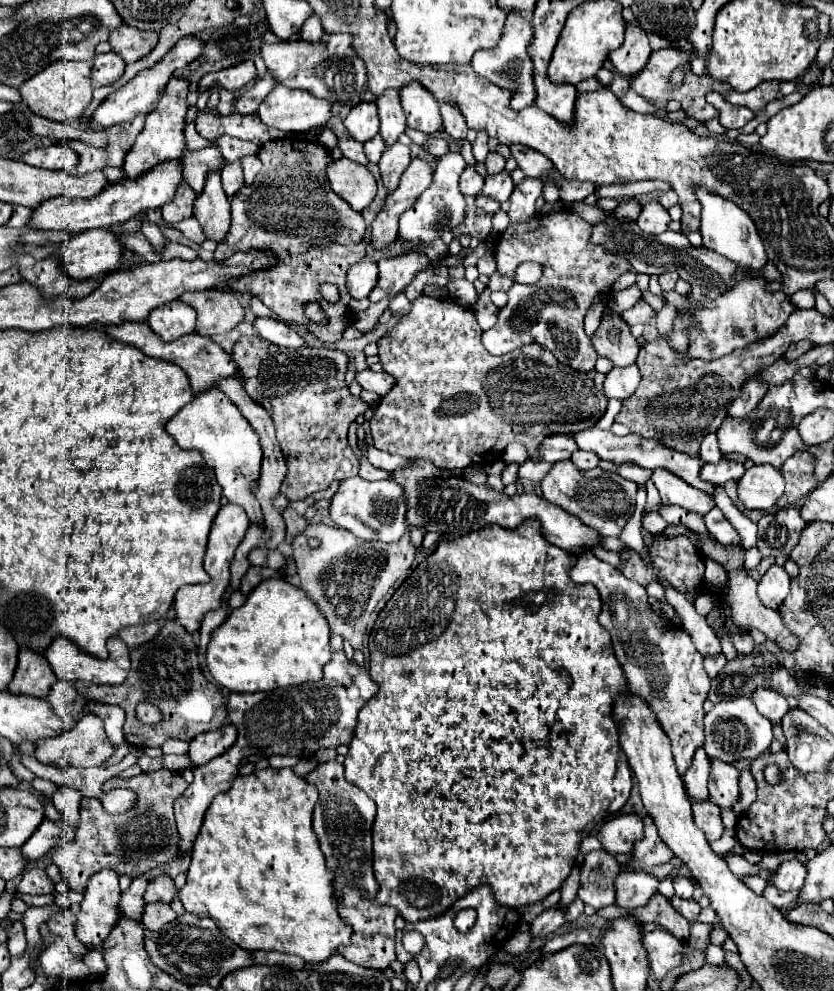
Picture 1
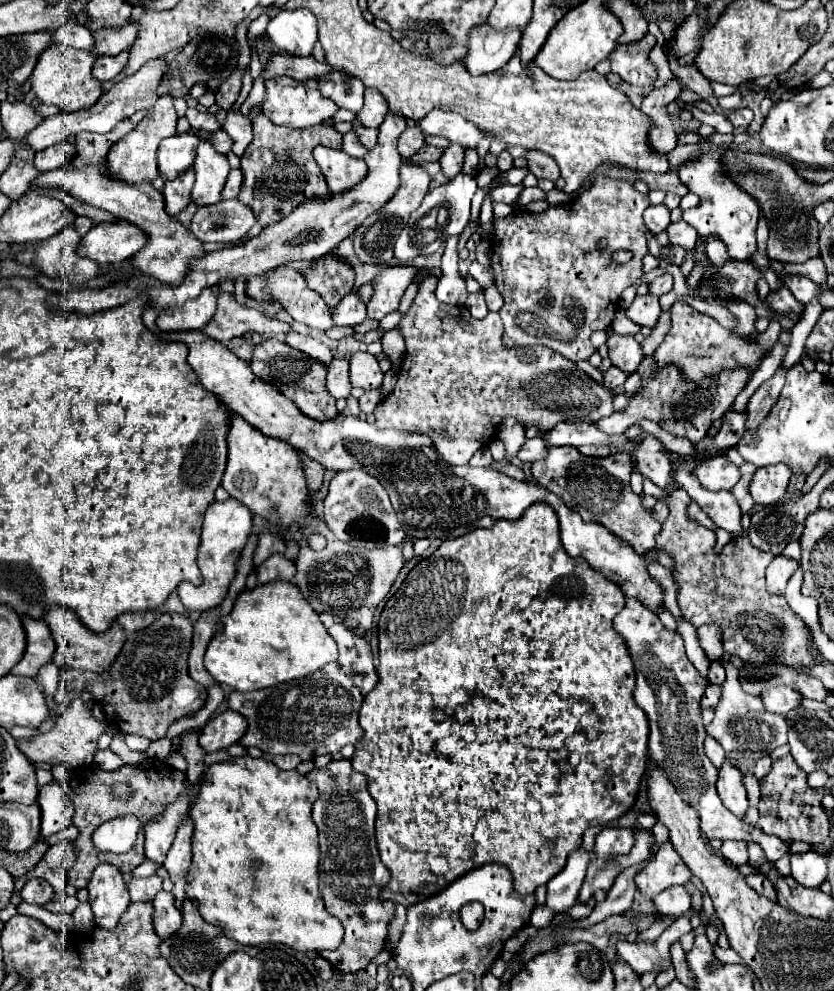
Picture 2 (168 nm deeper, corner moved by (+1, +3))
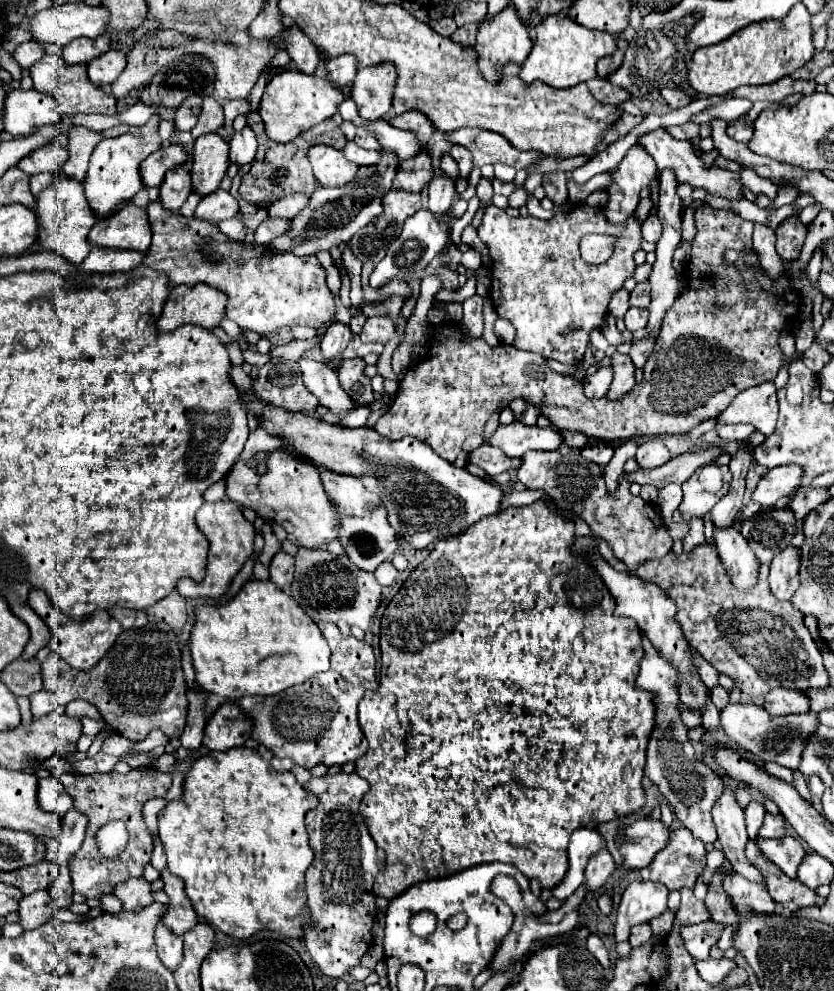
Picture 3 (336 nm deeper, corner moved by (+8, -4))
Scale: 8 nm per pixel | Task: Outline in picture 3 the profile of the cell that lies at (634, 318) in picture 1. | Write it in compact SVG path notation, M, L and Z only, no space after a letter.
M630 308L624 316L626 320L626 328L630 332L636 332L636 330L642 330L648 322L648 310L646 308Z

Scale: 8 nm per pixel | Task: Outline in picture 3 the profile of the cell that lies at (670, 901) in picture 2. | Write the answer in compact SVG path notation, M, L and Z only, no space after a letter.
M632 882L622 892L616 914L616 942L624 942L630 936L630 930L638 924L644 924L662 912L666 912L668 890L664 884L654 882Z

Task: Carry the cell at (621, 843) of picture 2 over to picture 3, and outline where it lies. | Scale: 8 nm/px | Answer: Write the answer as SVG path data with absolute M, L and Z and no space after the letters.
M600 850L598 854L594 854L588 864L586 864L586 872L584 872L584 882L588 892L596 892L600 890L606 880L612 876L614 872L614 860L610 856L610 852Z

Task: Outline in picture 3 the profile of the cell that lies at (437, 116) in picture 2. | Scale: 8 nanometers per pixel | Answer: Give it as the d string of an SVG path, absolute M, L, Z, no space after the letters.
M460 128L450 136L454 144L462 144L472 152L476 166L504 162L510 166L518 166L518 170L528 170L544 158L538 156L538 152L518 152L504 136L486 132L482 128Z

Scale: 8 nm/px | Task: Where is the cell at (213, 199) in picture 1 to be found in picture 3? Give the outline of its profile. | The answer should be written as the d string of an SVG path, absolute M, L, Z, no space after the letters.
M218 132L202 134L192 148L192 188L208 196L218 190L220 180L226 176L228 162L228 142Z

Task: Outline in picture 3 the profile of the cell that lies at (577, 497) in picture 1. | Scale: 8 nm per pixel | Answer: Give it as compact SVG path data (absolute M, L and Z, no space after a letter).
M562 442L560 448L550 452L526 452L522 456L522 466L518 468L518 482L528 490L546 492L558 506L574 510L598 538L610 542L616 558L620 558L630 572L634 572L638 564L644 564L644 560L662 558L672 550L672 538L660 512L640 496L632 496L626 478L620 482L616 494L610 496L602 478L602 468L584 460L578 448L568 448L568 444Z

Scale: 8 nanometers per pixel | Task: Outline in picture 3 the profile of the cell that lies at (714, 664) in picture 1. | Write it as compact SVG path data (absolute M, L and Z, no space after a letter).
M716 686L710 690L710 698L712 698L714 706L722 712L722 708L726 708L726 704L728 704L728 690L724 690L722 686Z

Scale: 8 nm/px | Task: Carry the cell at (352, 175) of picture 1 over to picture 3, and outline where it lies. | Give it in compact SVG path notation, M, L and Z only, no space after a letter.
M318 144L310 148L308 158L310 158L316 180L326 188L346 186L356 176L358 164L350 164L350 160L342 156L342 150L330 148L326 144Z

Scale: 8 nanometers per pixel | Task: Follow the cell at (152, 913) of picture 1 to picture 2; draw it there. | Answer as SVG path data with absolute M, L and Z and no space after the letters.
M159 891L153 899L153 927L157 931L159 937L167 937L171 933L175 933L181 925L181 911L175 905L175 897L173 893L167 891Z

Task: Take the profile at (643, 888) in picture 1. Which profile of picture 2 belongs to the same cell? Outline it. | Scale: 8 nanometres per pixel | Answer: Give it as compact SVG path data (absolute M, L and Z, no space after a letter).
M663 843L657 849L657 857L649 861L647 867L635 875L635 885L641 895L653 899L667 887L685 885L689 879L691 879L689 867L675 853L671 843Z

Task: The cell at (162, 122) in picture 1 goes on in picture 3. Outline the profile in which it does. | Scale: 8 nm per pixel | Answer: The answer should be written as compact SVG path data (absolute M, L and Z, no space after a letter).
M150 118L148 124L136 128L132 126L124 136L118 138L108 138L102 140L90 158L88 174L84 178L84 190L86 190L86 200L90 202L90 208L96 212L100 218L108 218L118 204L130 200L138 190L142 190L142 180L138 166L140 162L150 156L154 150L160 148L160 134L158 134L158 118Z

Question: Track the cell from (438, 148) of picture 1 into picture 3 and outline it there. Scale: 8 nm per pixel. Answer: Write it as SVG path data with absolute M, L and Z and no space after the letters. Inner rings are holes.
M428 152L418 154L412 160L406 160L400 164L400 172L396 172L394 178L394 190L404 190L404 192L412 192L412 194L420 194L430 180L434 178L434 166L432 166L432 158ZM398 174L402 174L406 180L398 182Z

